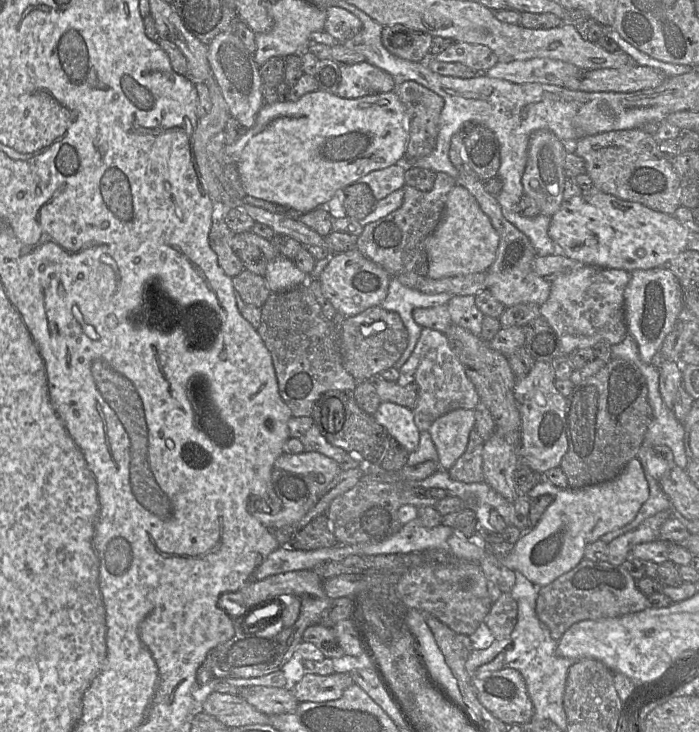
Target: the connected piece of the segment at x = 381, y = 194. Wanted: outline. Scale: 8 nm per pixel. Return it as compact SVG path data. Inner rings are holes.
M396 163L387 168L368 173L361 177L358 182L367 184L375 199L380 201L392 192L403 188L405 169L404 163Z

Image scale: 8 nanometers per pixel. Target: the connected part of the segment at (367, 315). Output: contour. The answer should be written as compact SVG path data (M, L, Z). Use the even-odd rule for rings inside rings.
M381 306L346 317L339 332L339 348L345 370L357 381L367 381L395 365L408 346L408 331L400 315Z

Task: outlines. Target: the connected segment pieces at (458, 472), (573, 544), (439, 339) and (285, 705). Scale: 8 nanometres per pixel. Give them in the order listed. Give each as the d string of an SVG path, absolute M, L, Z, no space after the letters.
M474 428L469 435L469 441L465 452L448 470L448 473L453 480L464 483L484 481L483 445L483 439Z
M635 457L626 464L617 477L609 481L578 489L569 487L561 489L544 511L537 525L532 529L528 528L527 531L522 531L523 535L514 544L511 552L507 556L497 557L497 559L508 569L521 573L539 587L546 586L573 569L584 559L584 549L589 543L598 540L607 532L621 528L631 522L648 496L648 482L639 459Z
M423 328L416 346L405 364L399 369L400 386L414 384L418 400L412 409L418 430L428 431L432 423L455 409L475 409L480 398L475 386L466 375L463 365L452 351L444 333Z
M247 686L242 688L240 697L266 715L292 713L299 705L291 691L285 688Z

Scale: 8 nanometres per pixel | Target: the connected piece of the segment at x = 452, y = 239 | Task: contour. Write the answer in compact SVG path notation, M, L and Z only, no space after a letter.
M455 185L448 193L438 226L425 240L427 276L441 279L486 272L496 258L498 246L499 236L489 217L466 188Z

